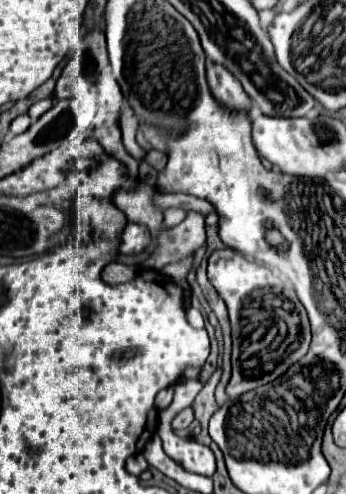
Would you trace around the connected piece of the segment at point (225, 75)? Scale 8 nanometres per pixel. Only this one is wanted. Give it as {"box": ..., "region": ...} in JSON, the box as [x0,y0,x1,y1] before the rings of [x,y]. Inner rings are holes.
{"box":[207,64,251,110],"region":[[[207,64],[207,80],[211,82],[211,90],[219,102],[227,102],[227,106],[235,106],[239,110],[251,108],[251,98],[243,90],[241,82],[221,64]]]}

